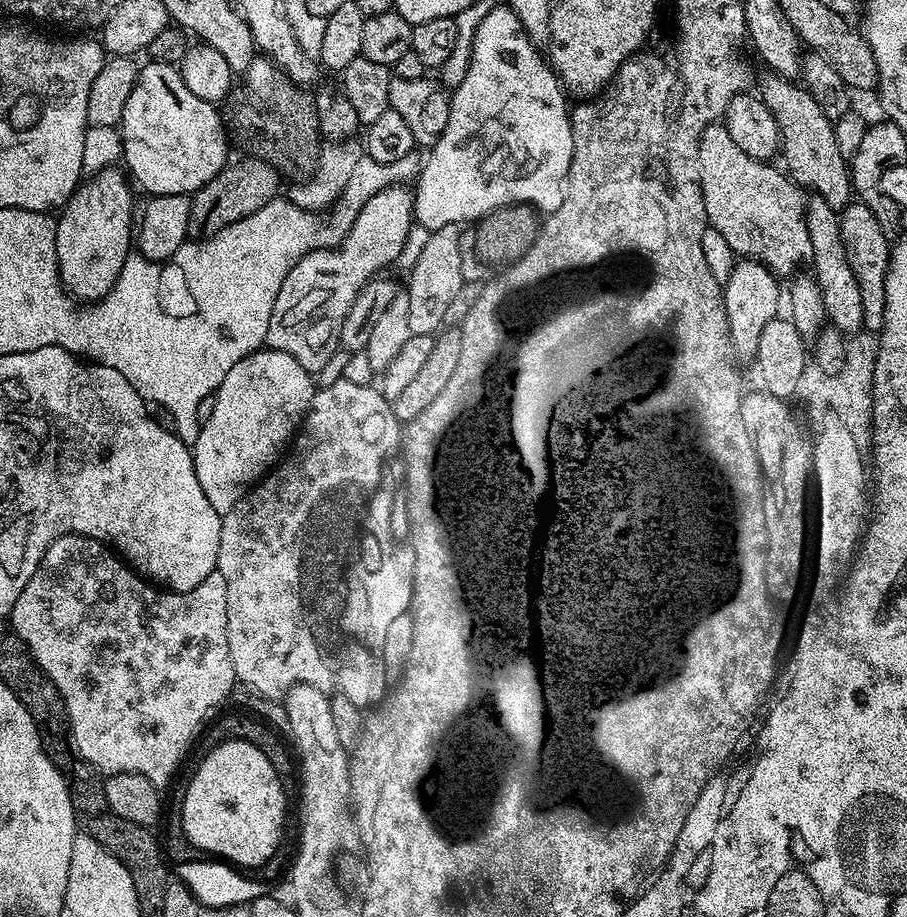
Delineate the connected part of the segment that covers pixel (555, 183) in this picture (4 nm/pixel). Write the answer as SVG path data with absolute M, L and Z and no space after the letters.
M493 6L489 13L486 14L484 18L482 18L482 22L475 28L475 31L471 33L470 36L470 45L471 45L471 60L468 64L468 69L465 72L465 78L462 79L462 82L458 87L451 93L450 96L450 118L446 122L446 130L442 130L442 134L438 138L438 142L433 144L430 151L427 153L426 159L423 161L422 167L415 177L414 185L416 184L416 188L414 187L414 220L417 225L420 224L424 227L423 231L425 233L429 232L437 232L439 228L442 226L450 226L451 224L459 224L461 226L467 226L468 223L471 222L479 222L483 219L484 216L490 215L492 211L496 208L504 207L509 204L528 204L531 205L532 208L539 210L544 214L551 214L558 210L558 206L562 206L562 198L564 197L564 189L568 183L568 171L570 170L570 162L572 161L572 117L570 115L570 104L566 99L566 93L560 83L560 80L556 77L555 72L552 71L551 64L548 63L547 59L542 55L541 49L537 47L537 45L533 44L532 39L528 37L524 33L524 27L520 22L518 22L518 18L508 9L506 6Z

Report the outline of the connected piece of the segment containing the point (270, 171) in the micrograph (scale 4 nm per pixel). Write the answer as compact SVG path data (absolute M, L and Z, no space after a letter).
M233 159L224 165L224 169L217 176L210 178L210 182L206 182L206 186L191 193L189 237L214 236L223 228L229 228L239 220L245 220L250 214L254 214L254 210L262 210L262 206L266 206L266 202L277 199L279 192L276 191L279 190L280 183L282 183L280 173L265 160L247 159Z

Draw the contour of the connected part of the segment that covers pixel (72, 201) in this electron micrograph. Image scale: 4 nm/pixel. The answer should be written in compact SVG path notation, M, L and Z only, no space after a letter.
M113 166L93 171L93 176L89 180L87 177L66 201L56 220L56 257L60 280L69 296L80 302L101 300L114 286L134 248L133 185L129 177L118 169Z

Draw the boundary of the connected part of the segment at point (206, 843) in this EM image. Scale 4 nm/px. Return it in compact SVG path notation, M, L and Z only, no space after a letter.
M221 739L217 748L212 748L204 756L204 761L196 768L196 773L192 776L192 781L188 784L188 789L184 792L184 801L180 804L180 824L184 827L184 836L196 848L201 848L201 853L211 854L213 857L219 858L221 861L227 862L232 866L239 866L241 869L250 870L248 868L256 868L259 864L264 864L276 852L276 847L280 844L280 839L284 836L284 784L281 773L274 770L274 766L270 762L270 758L266 758L266 754L262 754L262 750L258 750L258 746L254 746L245 740L226 740Z

